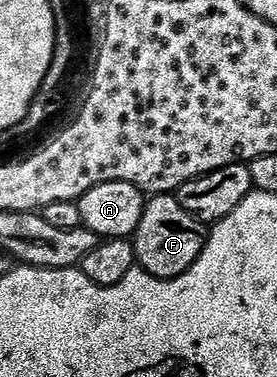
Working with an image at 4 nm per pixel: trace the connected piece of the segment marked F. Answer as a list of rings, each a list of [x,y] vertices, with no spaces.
[[[173,194],[147,198],[140,225],[134,230],[132,242],[138,258],[137,266],[157,279],[175,279],[183,275],[200,257],[206,244],[207,228]]]

